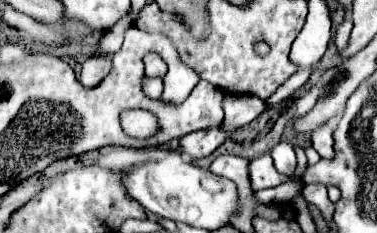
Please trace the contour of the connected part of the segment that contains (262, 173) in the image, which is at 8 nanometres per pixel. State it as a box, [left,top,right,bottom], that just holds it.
[250,154,290,190]

